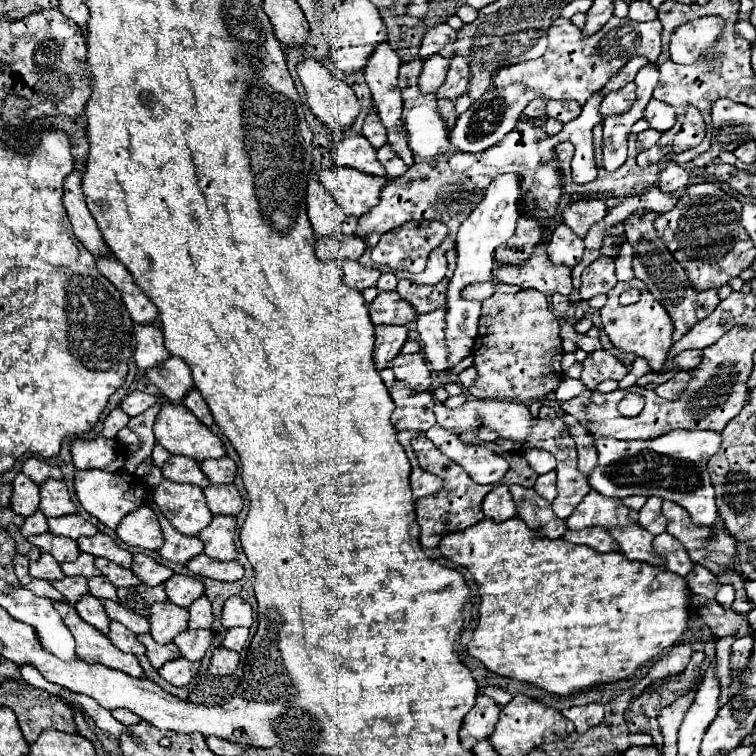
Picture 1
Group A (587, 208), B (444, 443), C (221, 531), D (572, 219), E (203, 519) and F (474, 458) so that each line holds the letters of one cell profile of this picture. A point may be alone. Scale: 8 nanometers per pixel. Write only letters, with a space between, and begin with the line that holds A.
A D
B F
C
E

